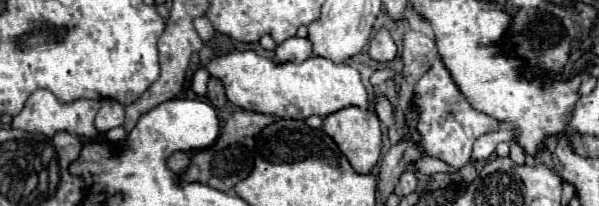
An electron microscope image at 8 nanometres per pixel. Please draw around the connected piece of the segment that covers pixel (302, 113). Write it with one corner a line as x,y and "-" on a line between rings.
232,51
226,55
216,55
206,63
212,77
220,79
226,87
226,97
230,103
256,113
274,115
280,119
306,119
310,115
326,117
344,107
370,107
366,89
360,81
360,73
342,63
336,65
324,57
310,57
300,63
278,63
274,59
262,57
256,51

